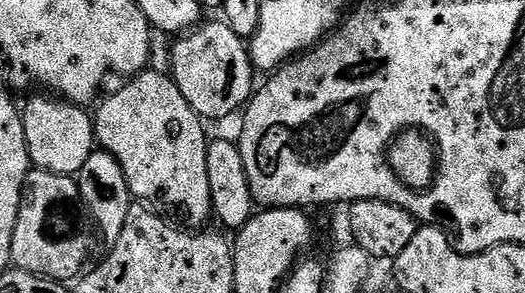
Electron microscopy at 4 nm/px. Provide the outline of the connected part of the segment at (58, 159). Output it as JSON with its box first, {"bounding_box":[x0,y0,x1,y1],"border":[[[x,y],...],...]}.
{"bounding_box":[22,94,97,176],"border":[[[47,94],[35,95],[39,96],[22,105],[25,138],[29,142],[32,165],[40,172],[75,176],[97,148],[92,117],[86,107],[69,104],[62,98],[52,98]]]}

